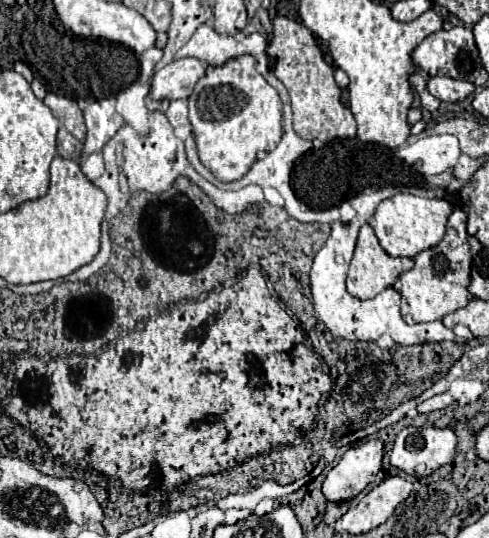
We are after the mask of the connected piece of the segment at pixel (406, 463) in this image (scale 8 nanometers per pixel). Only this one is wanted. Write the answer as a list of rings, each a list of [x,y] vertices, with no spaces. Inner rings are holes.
[[[404,428],[392,446],[390,452],[390,464],[398,470],[404,470],[410,476],[430,476],[436,468],[450,464],[456,456],[456,434],[450,428]]]

